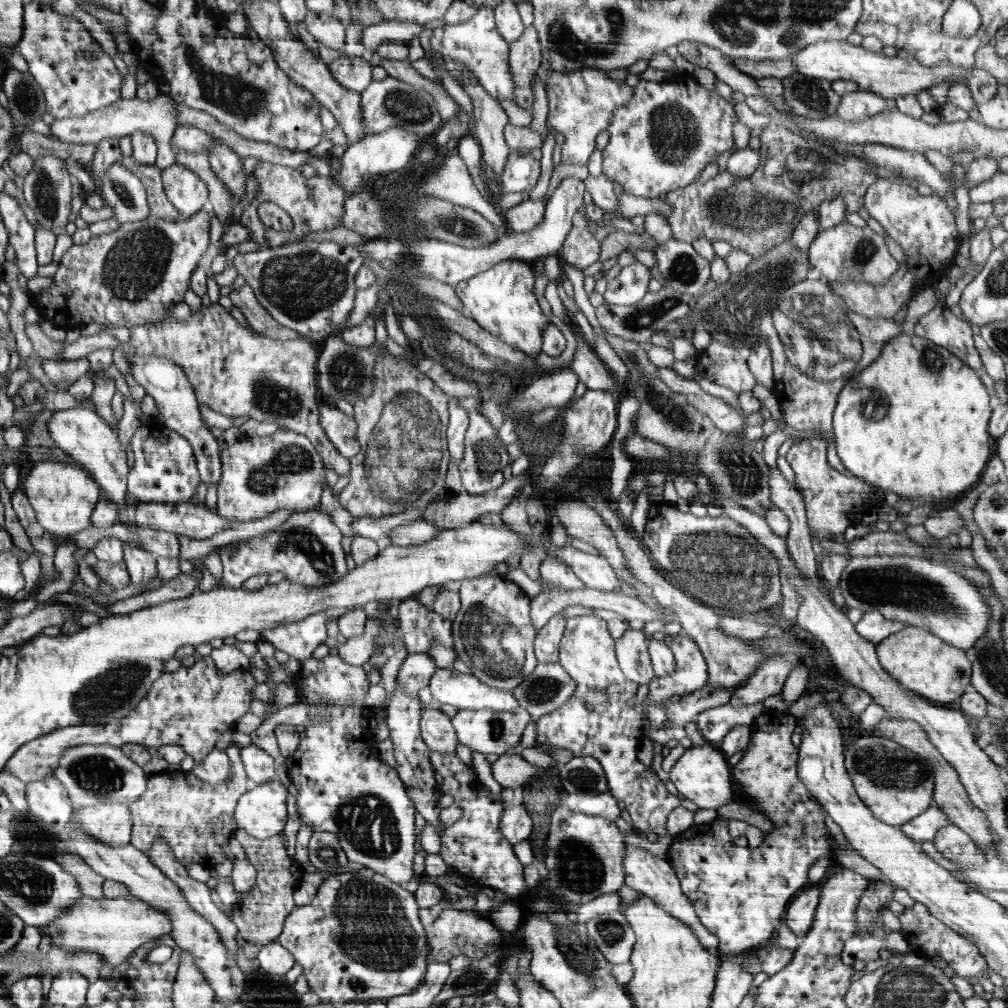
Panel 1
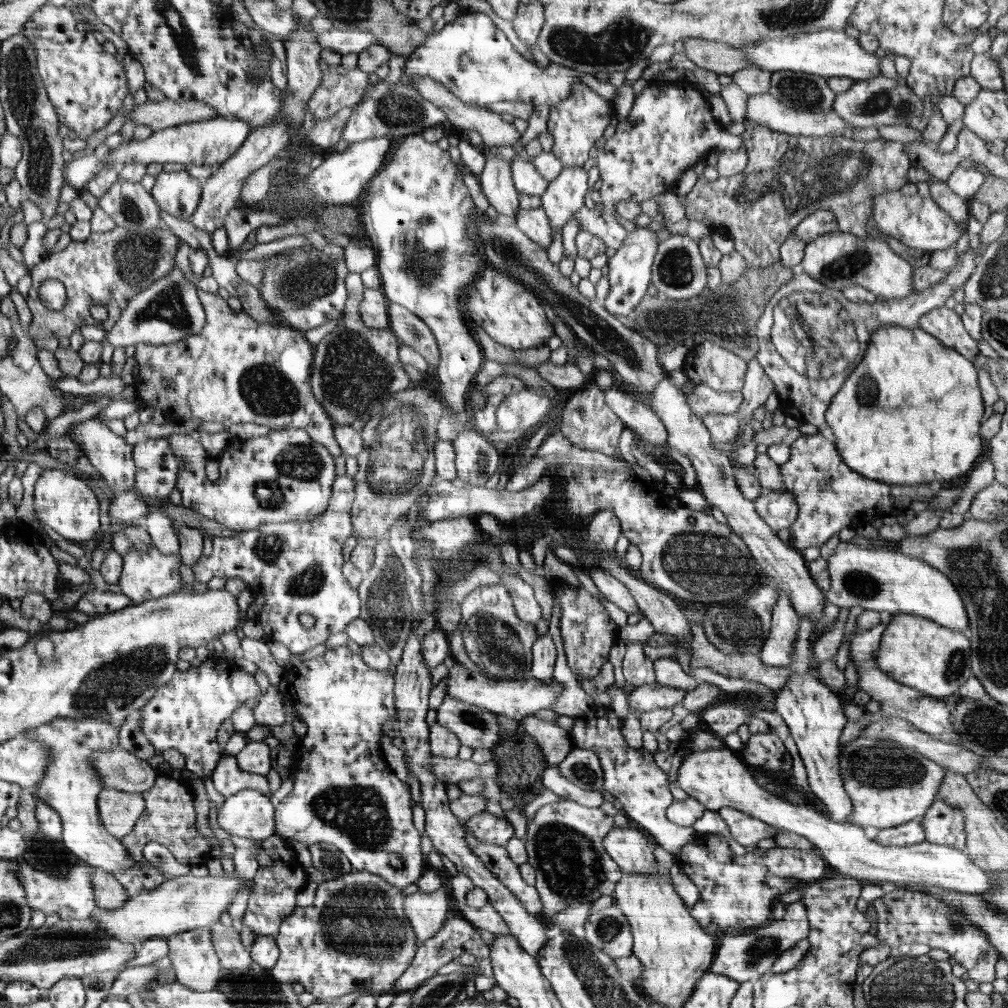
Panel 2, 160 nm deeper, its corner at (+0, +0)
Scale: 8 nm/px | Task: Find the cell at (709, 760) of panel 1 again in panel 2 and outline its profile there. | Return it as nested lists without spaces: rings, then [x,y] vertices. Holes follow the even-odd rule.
[[[726,747],[692,752],[683,759],[677,773],[678,784],[689,797],[701,802],[709,814],[722,808],[733,808],[749,814],[770,826],[803,836],[816,848],[832,868],[856,880],[882,881],[911,884],[927,884],[928,887],[967,894],[987,895],[994,886],[993,880],[972,862],[966,850],[924,841],[912,846],[882,846],[864,835],[863,827],[852,823],[833,821],[826,813],[818,811],[810,803],[795,805],[758,786],[752,768],[742,762],[739,753]]]

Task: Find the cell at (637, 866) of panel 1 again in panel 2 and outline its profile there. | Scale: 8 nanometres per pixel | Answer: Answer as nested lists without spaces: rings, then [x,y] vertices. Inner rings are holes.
[[[614,824],[604,837],[603,845],[623,873],[647,875],[655,871],[652,842],[634,824],[624,828]]]

